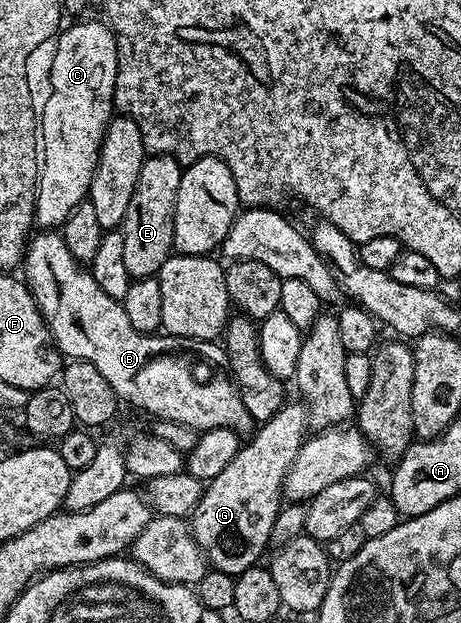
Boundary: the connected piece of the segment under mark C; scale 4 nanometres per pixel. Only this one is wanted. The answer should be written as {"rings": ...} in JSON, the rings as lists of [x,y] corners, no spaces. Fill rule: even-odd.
{"rings":[[[105,21],[74,22],[53,43],[54,59],[50,62],[50,95],[40,106],[40,165],[35,198],[35,223],[44,230],[56,230],[64,225],[75,208],[87,199],[98,157],[111,118],[115,117],[114,89],[118,75],[118,39]]]}

